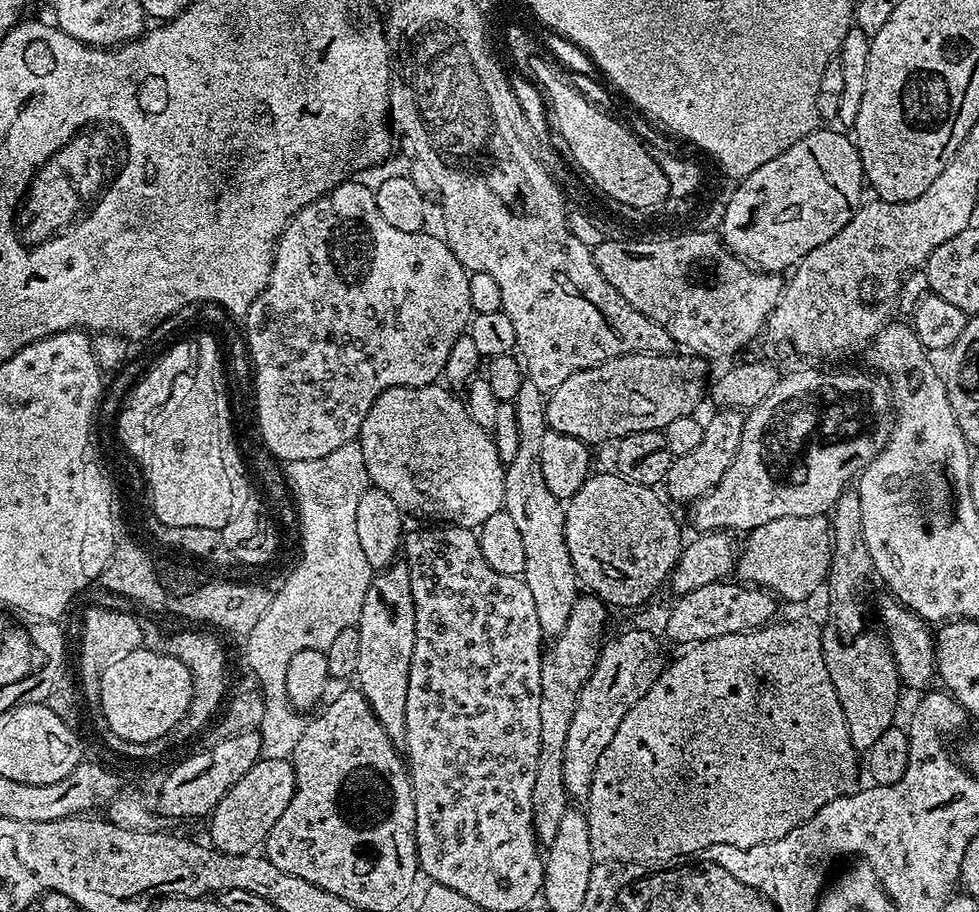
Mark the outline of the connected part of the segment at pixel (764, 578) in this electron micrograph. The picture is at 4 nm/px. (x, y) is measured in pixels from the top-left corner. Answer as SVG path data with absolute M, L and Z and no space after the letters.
M827 515L774 518L774 522L752 529L745 540L748 541L743 541L734 567L743 583L767 588L781 601L804 600L825 587L832 566L832 534Z

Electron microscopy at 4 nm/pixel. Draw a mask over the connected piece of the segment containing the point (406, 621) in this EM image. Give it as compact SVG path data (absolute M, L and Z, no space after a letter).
M393 562L387 568L377 571L372 577L370 586L366 590L366 598L362 598L362 610L358 621L360 637L358 638L358 670L354 677L355 683L358 682L358 690L366 698L366 702L370 706L370 710L374 710L374 714L378 718L378 722L382 722L382 726L386 730L388 737L392 739L392 743L400 746L404 743L404 735L406 734L406 686L410 678L410 658L414 654L414 598L410 594L410 574L408 573L407 563Z

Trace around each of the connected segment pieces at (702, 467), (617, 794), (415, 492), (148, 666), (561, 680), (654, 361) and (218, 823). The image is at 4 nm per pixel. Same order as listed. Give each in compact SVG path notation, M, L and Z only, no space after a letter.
M720 408L713 411L714 414L709 420L703 421L704 433L702 442L690 450L690 454L682 454L673 459L668 479L666 481L666 496L669 501L685 500L691 502L698 497L704 496L730 470L734 458L738 454L738 446L742 442L742 430L744 429L745 413L738 408Z
M784 620L781 624L769 622L761 628L736 634L722 634L718 638L699 640L697 644L685 647L676 661L665 667L663 674L646 690L646 694L622 718L622 726L610 738L610 746L602 750L598 766L594 770L592 789L586 797L586 815L590 826L590 850L593 861L620 860L623 864L651 865L653 862L677 860L706 846L738 846L749 848L762 842L770 842L790 834L802 822L806 822L826 802L836 796L853 791L856 780L856 747L850 742L846 730L846 718L842 714L842 702L834 694L834 682L826 674L826 662L822 658L820 641L821 625L808 620Z
M440 382L421 388L386 390L370 406L358 443L362 446L369 481L386 490L398 502L401 512L409 517L429 516L432 522L476 530L490 514L498 514L503 509L506 466L498 458L491 431L472 421L465 401L455 395L459 396Z
M141 646L114 662L114 666L106 666L101 673L98 712L119 737L128 742L150 742L178 726L191 697L190 670L186 670L178 658Z
M591 594L577 595L566 626L543 649L542 662L542 702L540 704L540 742L534 774L534 798L532 799L532 825L536 839L547 846L554 842L562 814L570 807L568 787L564 781L564 758L566 756L566 733L570 731L570 721L574 718L574 706L578 706L578 694L590 678L600 657L601 647L606 639L604 627L608 624L609 605Z
M631 352L625 356L602 362L593 368L578 370L574 374L570 374L570 378L566 378L566 382L562 382L562 386L558 386L554 391L547 393L544 413L546 414L546 422L549 429L558 434L570 434L570 438L578 438L586 445L595 446L595 444L604 444L607 440L612 440L611 442L619 441L621 436L628 436L632 432L659 432L666 426L670 426L670 422L674 422L674 418L693 415L697 411L695 408L699 406L700 399L703 398L704 400L706 396L706 382L704 384L704 379L708 376L709 361L695 354L676 355L658 352Z
M262 758L259 763L250 766L250 770L246 770L246 774L238 778L236 785L220 799L218 806L210 813L207 823L209 822L208 832L212 835L211 847L226 854L257 851L270 834L274 822L278 822L282 810L290 806L290 798L294 798L295 789L296 779L291 759Z

